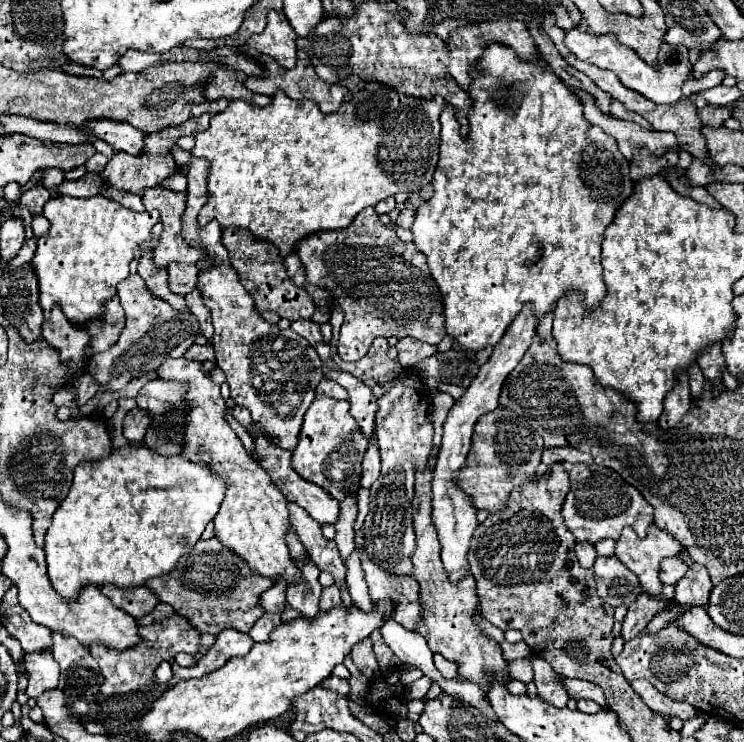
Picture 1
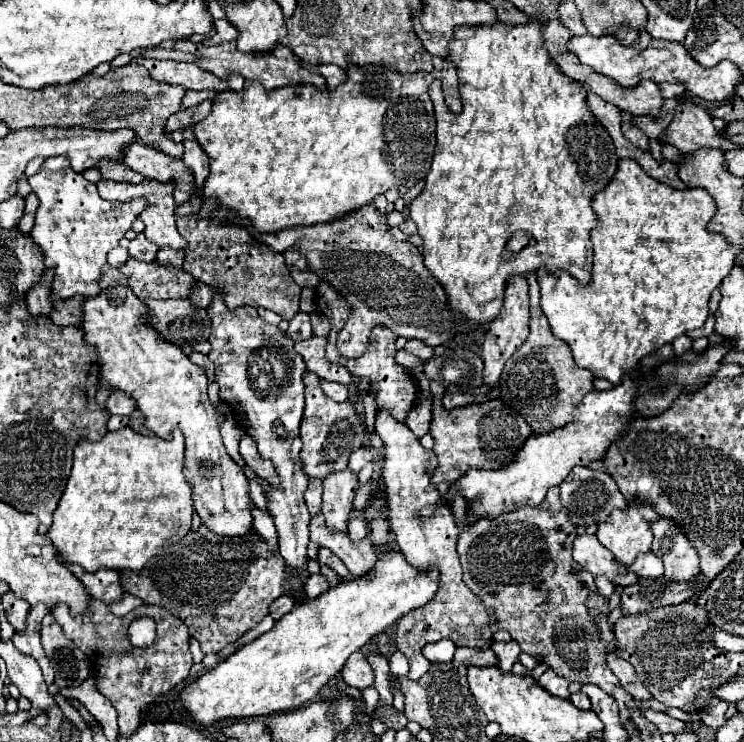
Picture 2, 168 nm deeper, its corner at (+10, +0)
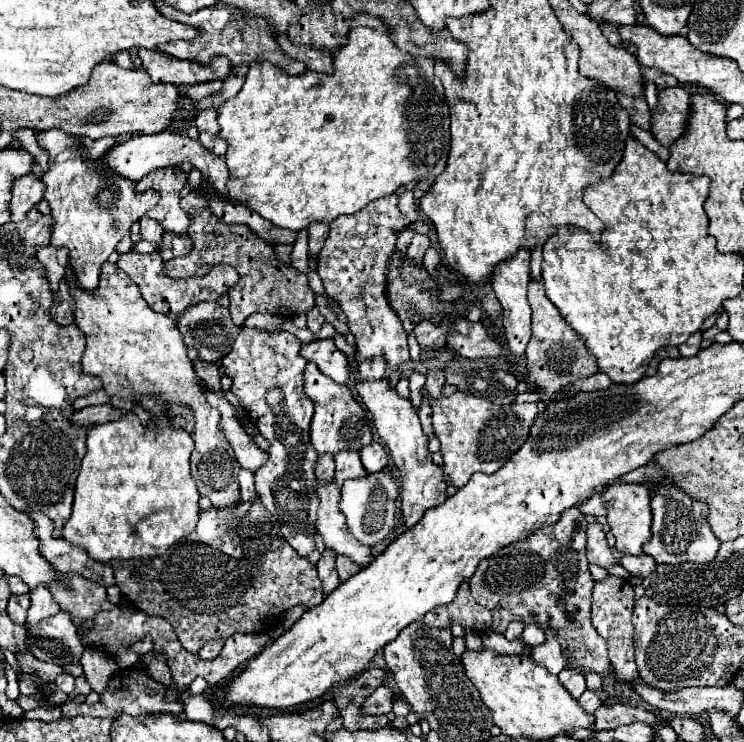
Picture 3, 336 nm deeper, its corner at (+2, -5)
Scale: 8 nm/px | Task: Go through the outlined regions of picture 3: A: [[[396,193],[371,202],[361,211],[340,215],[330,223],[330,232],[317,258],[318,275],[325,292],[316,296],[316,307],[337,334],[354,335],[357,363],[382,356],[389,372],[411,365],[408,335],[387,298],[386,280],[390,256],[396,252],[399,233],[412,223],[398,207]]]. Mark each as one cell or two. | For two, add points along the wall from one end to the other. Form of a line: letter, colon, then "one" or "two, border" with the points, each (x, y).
A: two, border (324, 293), (338, 303), (347, 320), (350, 332)

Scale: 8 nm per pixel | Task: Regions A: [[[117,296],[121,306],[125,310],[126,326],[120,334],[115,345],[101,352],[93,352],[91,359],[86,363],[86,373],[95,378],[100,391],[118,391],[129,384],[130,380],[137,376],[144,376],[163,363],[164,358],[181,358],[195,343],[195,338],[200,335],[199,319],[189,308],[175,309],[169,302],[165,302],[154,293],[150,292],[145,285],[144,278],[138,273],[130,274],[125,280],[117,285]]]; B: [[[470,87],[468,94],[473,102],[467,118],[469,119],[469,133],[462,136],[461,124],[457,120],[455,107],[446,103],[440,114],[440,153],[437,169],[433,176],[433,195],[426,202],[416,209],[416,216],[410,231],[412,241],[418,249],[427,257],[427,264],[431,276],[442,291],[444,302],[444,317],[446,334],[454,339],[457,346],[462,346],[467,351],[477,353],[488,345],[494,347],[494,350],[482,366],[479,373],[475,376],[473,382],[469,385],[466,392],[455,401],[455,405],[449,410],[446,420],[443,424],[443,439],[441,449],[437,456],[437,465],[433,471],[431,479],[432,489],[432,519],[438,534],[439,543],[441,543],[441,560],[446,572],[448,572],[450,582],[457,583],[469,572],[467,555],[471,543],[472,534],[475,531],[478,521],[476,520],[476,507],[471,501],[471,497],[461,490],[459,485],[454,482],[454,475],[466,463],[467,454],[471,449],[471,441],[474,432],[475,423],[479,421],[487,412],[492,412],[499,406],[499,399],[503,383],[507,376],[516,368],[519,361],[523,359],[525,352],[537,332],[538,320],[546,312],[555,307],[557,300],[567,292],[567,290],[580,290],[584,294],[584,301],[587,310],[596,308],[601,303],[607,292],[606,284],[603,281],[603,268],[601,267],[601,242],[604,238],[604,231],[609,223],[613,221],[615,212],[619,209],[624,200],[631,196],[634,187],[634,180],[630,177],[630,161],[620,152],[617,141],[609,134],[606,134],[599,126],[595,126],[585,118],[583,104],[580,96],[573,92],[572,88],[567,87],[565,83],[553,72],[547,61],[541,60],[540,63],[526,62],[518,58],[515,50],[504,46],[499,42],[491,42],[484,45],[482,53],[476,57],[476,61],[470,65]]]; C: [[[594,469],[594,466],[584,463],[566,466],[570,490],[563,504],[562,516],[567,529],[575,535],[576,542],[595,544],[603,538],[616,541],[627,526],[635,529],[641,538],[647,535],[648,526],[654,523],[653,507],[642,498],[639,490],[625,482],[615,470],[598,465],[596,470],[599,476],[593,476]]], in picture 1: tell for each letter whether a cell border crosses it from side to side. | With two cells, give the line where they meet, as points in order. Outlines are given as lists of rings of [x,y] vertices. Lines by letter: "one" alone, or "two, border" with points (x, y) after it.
A: one
B: two, border (538, 319), (534, 315), (531, 306), (526, 302), (508, 324), (494, 347)
C: one

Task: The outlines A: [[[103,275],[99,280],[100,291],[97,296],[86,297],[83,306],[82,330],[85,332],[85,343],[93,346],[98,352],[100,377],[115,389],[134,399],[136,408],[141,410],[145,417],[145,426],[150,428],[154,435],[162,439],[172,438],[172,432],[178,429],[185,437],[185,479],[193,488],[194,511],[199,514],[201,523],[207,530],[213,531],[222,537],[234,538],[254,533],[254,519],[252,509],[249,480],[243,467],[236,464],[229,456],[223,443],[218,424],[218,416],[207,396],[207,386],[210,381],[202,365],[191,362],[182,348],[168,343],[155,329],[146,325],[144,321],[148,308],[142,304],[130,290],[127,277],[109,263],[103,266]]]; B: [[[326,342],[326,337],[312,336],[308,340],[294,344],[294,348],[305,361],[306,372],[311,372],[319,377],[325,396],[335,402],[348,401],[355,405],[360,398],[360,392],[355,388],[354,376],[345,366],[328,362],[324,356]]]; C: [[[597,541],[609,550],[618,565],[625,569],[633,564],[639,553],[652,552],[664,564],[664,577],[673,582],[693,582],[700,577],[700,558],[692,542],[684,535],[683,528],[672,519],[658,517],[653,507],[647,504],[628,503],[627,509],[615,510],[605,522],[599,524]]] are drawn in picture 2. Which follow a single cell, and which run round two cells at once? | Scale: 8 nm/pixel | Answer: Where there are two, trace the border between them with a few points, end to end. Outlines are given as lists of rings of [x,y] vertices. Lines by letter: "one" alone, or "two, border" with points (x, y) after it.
A: one
B: two, border (320, 379), (342, 383), (347, 389), (347, 400)
C: two, border (657, 516), (651, 522), (653, 536), (652, 551)

